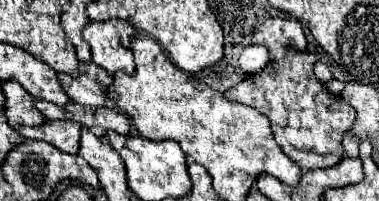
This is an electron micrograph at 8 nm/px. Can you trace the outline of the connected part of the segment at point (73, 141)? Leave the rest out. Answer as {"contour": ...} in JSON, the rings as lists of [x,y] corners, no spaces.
{"contour":[[[48,120],[42,126],[18,126],[16,128],[24,138],[30,140],[44,140],[52,146],[56,146],[62,152],[78,154],[80,148],[80,130],[82,126],[78,122],[56,122]]]}

